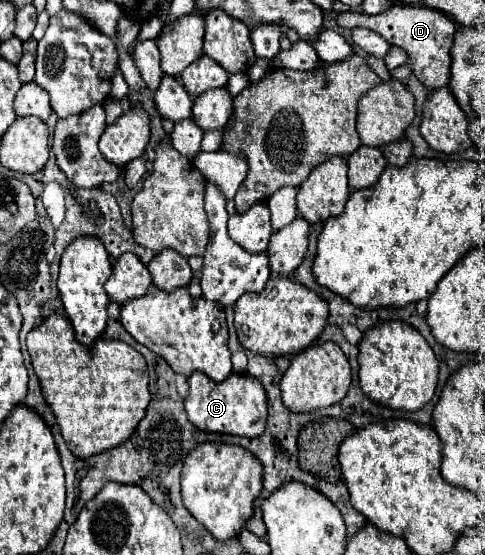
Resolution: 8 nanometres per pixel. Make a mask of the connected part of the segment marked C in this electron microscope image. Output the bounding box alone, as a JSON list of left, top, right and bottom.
[184,372,266,436]

